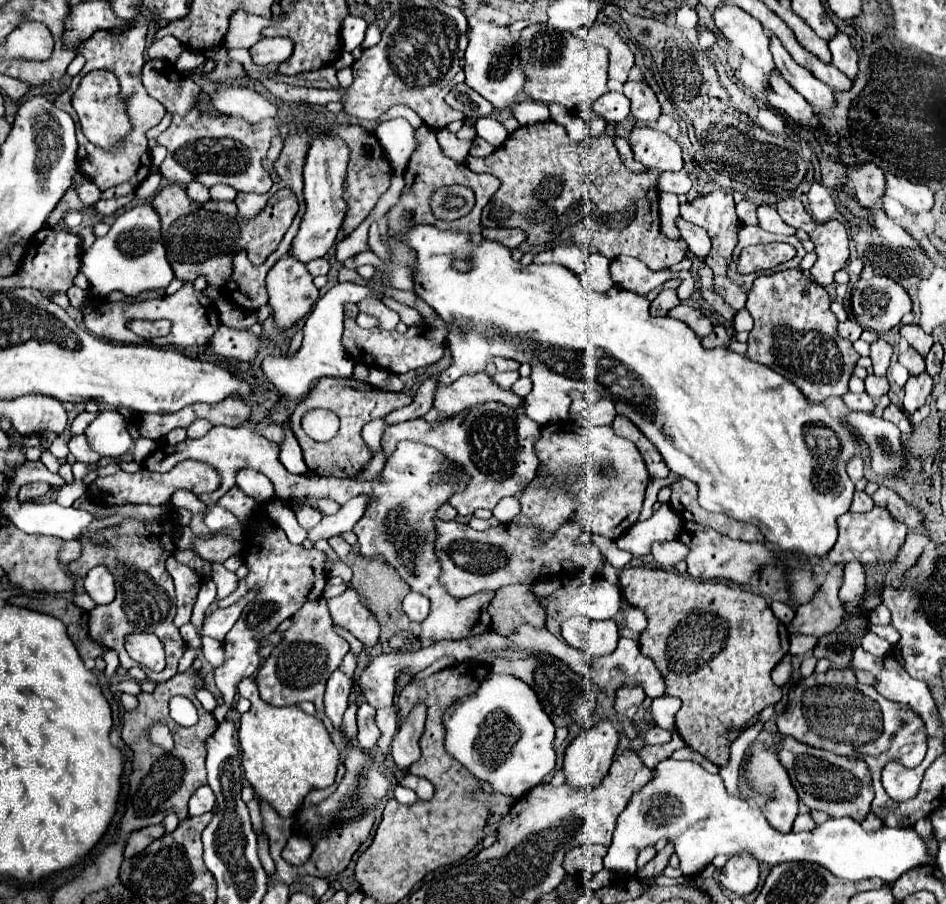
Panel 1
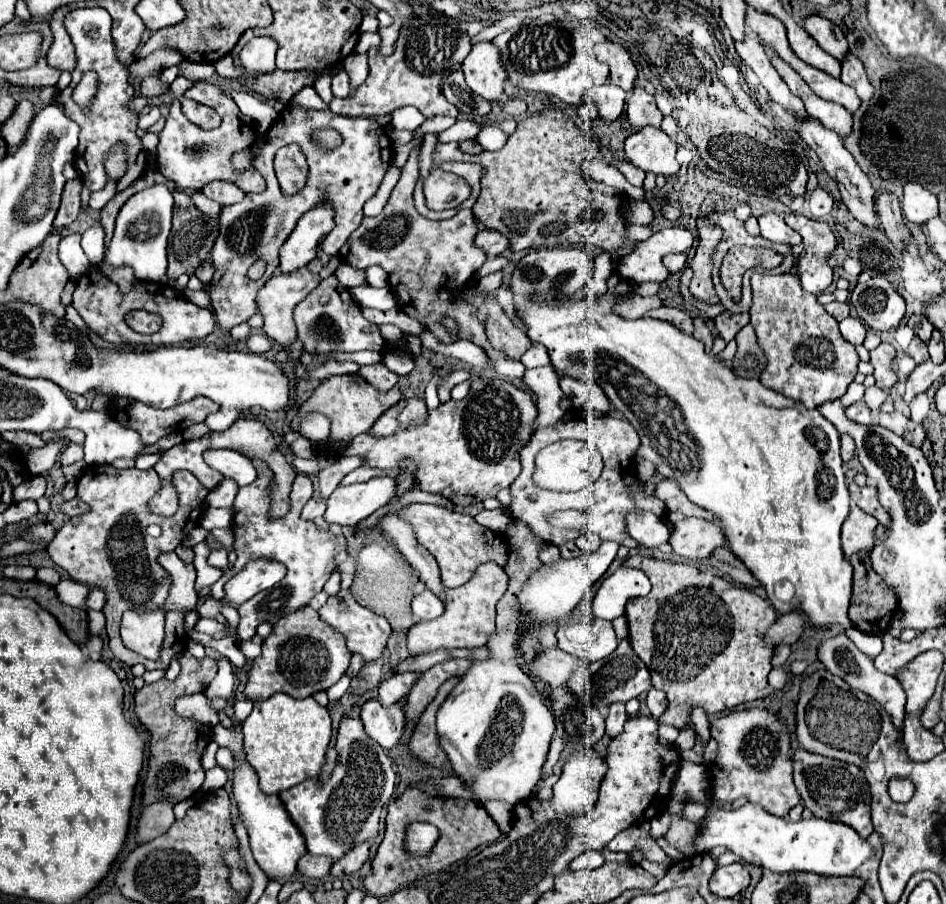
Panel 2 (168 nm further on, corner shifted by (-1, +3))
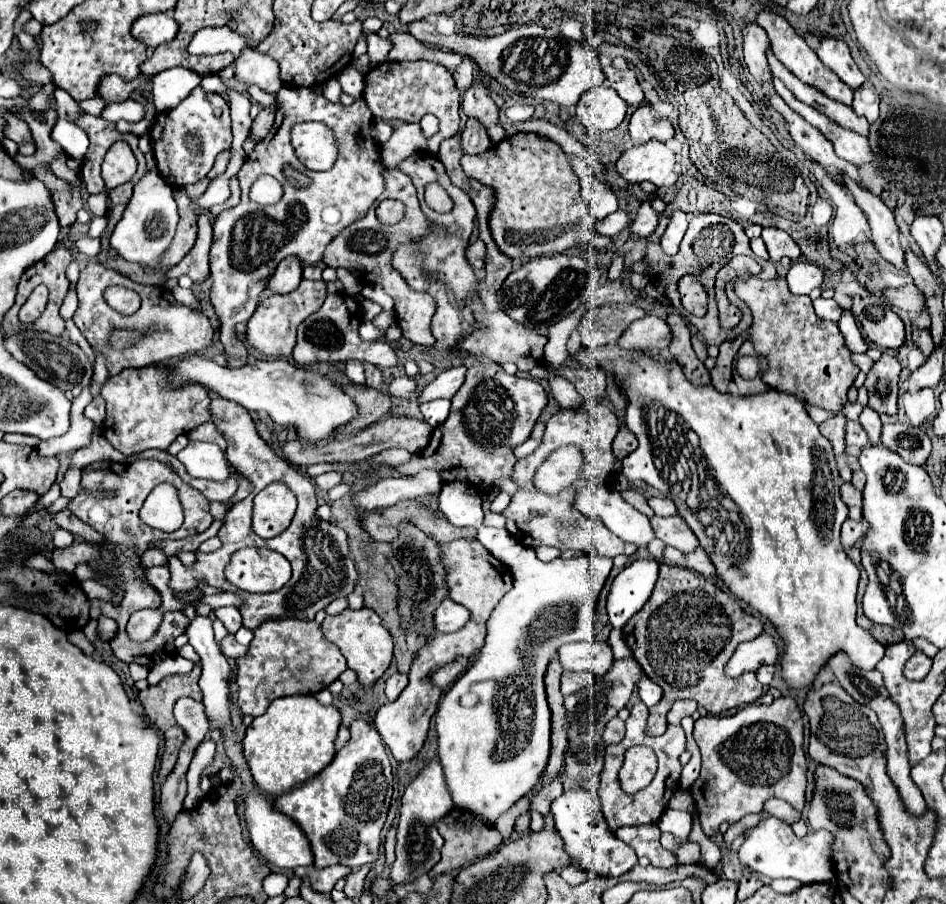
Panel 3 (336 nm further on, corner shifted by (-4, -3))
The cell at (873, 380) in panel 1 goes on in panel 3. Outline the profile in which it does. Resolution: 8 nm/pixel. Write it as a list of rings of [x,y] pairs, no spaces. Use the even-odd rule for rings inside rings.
[[[869,406],[863,408],[861,416],[861,426],[865,428],[865,432],[869,434],[869,442],[871,444],[879,444],[879,438],[881,438],[881,420],[879,420],[879,414],[873,412]]]

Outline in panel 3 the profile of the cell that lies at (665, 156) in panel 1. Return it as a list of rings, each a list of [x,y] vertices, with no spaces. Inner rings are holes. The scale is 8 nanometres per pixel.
[[[649,140],[625,150],[617,162],[617,172],[627,182],[641,184],[649,180],[657,188],[673,186],[679,178],[675,174],[675,152],[659,140]]]

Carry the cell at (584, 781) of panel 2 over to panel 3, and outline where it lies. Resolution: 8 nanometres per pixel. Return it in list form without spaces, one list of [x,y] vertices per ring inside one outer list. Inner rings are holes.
[[[585,788],[565,790],[557,800],[553,800],[551,814],[555,818],[557,832],[565,840],[567,854],[573,858],[573,864],[577,864],[579,868],[597,876],[621,876],[637,864],[633,848],[613,838],[613,834],[609,832],[597,794],[587,792]]]

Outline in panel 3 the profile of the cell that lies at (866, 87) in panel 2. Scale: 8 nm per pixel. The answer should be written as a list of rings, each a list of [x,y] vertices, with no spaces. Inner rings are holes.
[[[871,82],[861,84],[861,88],[853,90],[853,110],[859,116],[865,116],[869,122],[875,122],[879,116],[879,94],[875,92]]]

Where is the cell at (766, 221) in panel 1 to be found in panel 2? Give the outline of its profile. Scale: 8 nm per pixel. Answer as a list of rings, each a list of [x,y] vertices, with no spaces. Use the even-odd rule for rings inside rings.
[[[764,214],[758,218],[758,222],[760,222],[762,236],[766,240],[772,240],[778,244],[790,244],[790,246],[798,246],[802,242],[802,238],[798,238],[798,232],[790,230],[790,226],[778,214]]]

